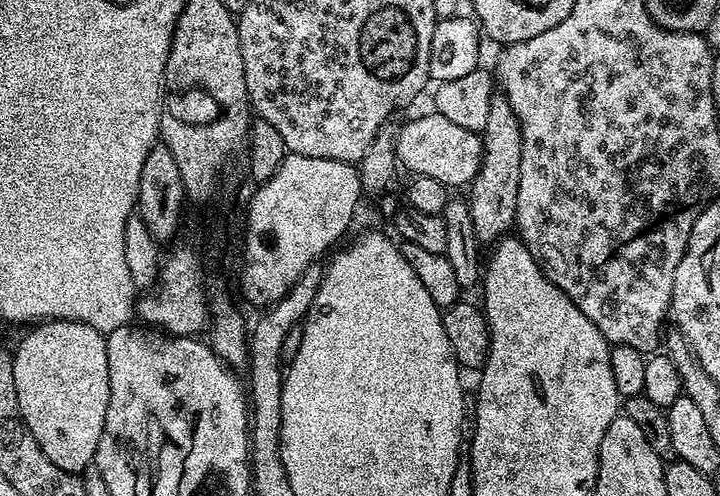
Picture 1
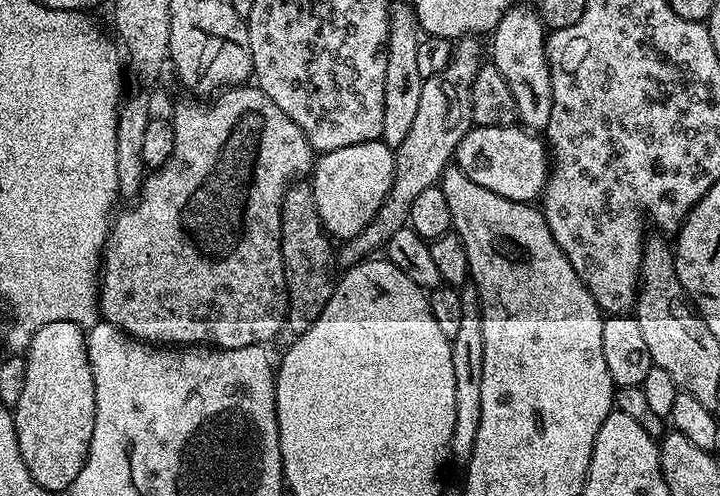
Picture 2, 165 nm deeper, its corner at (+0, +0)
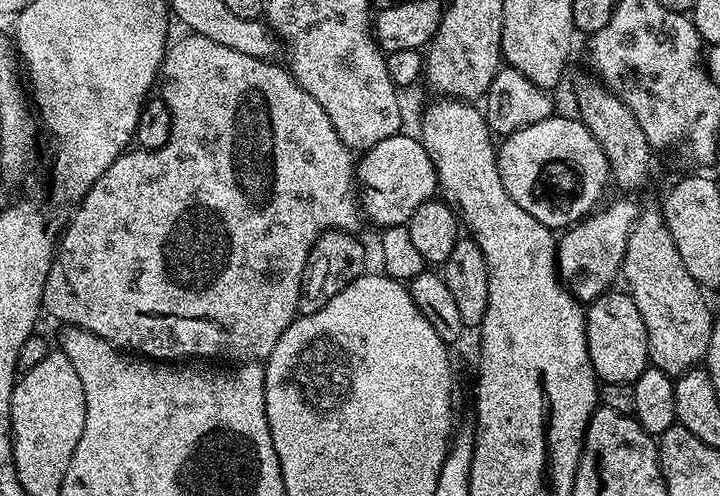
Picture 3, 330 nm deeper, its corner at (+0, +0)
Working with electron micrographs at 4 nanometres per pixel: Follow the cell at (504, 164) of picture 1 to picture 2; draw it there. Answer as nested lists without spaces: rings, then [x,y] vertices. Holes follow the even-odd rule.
[[[513,3],[490,33],[490,62],[498,66],[498,74],[506,78],[510,94],[514,94],[517,121],[529,130],[547,129],[552,109],[552,83],[544,42],[546,25],[535,7]]]

